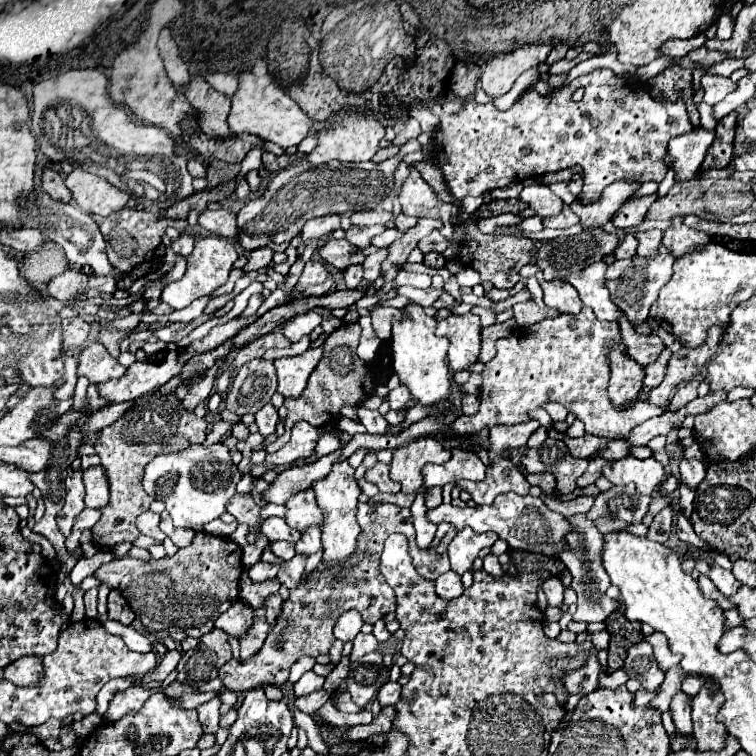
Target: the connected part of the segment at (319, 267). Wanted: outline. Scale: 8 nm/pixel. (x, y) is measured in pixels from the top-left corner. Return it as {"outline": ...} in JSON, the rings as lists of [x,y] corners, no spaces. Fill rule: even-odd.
{"outline":[[[309,261],[305,263],[305,269],[299,277],[299,289],[305,289],[307,285],[323,283],[327,279],[327,267],[321,261]]]}

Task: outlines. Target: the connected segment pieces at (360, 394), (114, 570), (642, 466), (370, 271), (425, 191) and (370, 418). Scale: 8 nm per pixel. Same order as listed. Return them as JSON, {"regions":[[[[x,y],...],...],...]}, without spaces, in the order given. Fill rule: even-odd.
{"regions":[[[[343,323],[339,329],[335,329],[327,337],[327,341],[323,345],[323,351],[325,351],[323,359],[319,361],[319,365],[311,373],[301,397],[297,397],[297,399],[287,397],[285,399],[285,407],[287,407],[285,431],[289,431],[299,421],[307,421],[313,427],[323,427],[323,425],[335,423],[339,417],[339,411],[345,403],[361,405],[371,395],[375,385],[373,385],[369,365],[363,363],[355,353],[357,343],[359,343],[359,335],[361,335],[359,323]]],[[[197,533],[193,543],[179,549],[173,557],[163,557],[159,561],[123,557],[101,565],[95,575],[101,583],[119,589],[137,617],[147,615],[147,631],[163,631],[177,625],[189,637],[201,637],[209,633],[217,617],[239,599],[237,591],[241,571],[241,547],[235,541],[219,535]]],[[[623,457],[619,461],[613,461],[611,467],[603,469],[603,475],[613,485],[635,483],[639,493],[643,493],[643,495],[651,495],[665,481],[665,469],[653,457],[649,457],[649,459]]],[[[377,249],[375,253],[367,255],[365,257],[365,263],[363,263],[363,269],[365,269],[365,283],[373,283],[379,275],[381,275],[381,263],[387,259],[387,249]]],[[[411,165],[409,167],[409,177],[405,179],[401,193],[399,193],[399,203],[401,203],[401,211],[405,215],[411,217],[439,217],[443,221],[440,233],[443,237],[451,241],[453,237],[453,225],[449,223],[449,219],[453,215],[457,215],[457,205],[451,203],[443,203],[435,197],[433,189],[421,179],[419,171]],[[425,185],[425,187],[423,187]]],[[[359,407],[357,413],[359,413],[359,421],[365,425],[367,433],[383,433],[389,427],[389,423],[383,419],[383,415],[379,411],[369,411],[369,409]]]]}

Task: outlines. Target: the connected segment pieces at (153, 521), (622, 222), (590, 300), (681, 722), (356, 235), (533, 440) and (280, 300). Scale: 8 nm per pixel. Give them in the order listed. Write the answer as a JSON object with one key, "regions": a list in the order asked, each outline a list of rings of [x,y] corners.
{"regions":[[[[153,511],[141,513],[137,517],[137,529],[141,531],[141,535],[153,537],[159,543],[165,539],[165,533],[159,529],[159,513],[153,513]]],[[[657,193],[653,195],[643,195],[643,197],[635,197],[631,201],[627,201],[621,211],[613,217],[613,225],[619,229],[627,229],[627,227],[637,227],[645,221],[649,207],[657,201]]],[[[603,261],[587,265],[583,269],[583,273],[571,275],[569,283],[579,291],[583,305],[591,307],[593,313],[601,321],[619,321],[619,317],[623,317],[623,313],[609,299],[605,279],[603,279],[605,269],[607,269],[607,263],[603,263]]],[[[679,691],[671,699],[671,713],[673,713],[675,727],[679,733],[685,733],[685,735],[691,733],[691,699],[687,699],[687,697],[689,695]]],[[[353,225],[353,227],[347,231],[345,237],[347,237],[347,241],[351,241],[355,247],[365,249],[365,247],[371,245],[373,235],[379,235],[379,233],[383,233],[383,231],[385,231],[383,225],[371,225],[371,227],[357,227],[357,225]]],[[[540,426],[540,428],[531,435],[527,442],[527,446],[529,448],[537,448],[539,447],[543,441],[548,437],[548,431],[552,428],[551,426]]],[[[281,289],[273,290],[270,295],[262,303],[261,307],[257,310],[256,314],[258,317],[261,317],[267,311],[282,305],[287,302],[285,294]]]]}

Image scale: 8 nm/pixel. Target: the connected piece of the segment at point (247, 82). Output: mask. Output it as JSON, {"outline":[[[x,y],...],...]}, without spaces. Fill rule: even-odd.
{"outline":[[[241,73],[239,87],[231,101],[233,105],[227,117],[231,133],[251,133],[261,137],[263,141],[273,141],[287,149],[299,145],[311,131],[311,119],[299,109],[299,105],[289,95],[285,95],[281,85],[271,75],[255,77],[253,73]]]}

